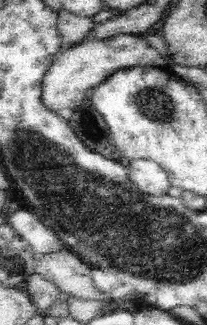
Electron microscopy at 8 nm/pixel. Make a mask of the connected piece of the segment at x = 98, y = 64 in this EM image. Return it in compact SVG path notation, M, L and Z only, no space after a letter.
M117 33L116 36L110 37L86 37L80 43L72 45L72 48L67 48L55 54L53 64L48 68L43 79L43 105L46 108L50 108L52 112L60 112L64 108L70 108L74 112L74 108L80 106L80 102L82 102L86 91L92 90L116 72L137 65L147 65L152 68L168 66L167 61L164 60L161 54L144 37L134 36L131 33Z

